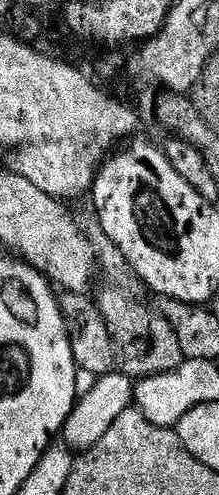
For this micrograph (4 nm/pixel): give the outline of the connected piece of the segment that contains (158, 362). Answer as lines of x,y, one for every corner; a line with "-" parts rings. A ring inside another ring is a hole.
91,225
88,229
90,248
94,251
97,264
101,266
100,275
102,273
104,281
102,290
96,293
96,304
114,340
117,368
131,379
170,373
176,367
180,367
184,360
180,351
180,339
176,339
176,331
172,331
170,324
153,304
145,305
138,298
138,293
134,290
135,278
120,247
116,247
116,243
108,239
101,225

